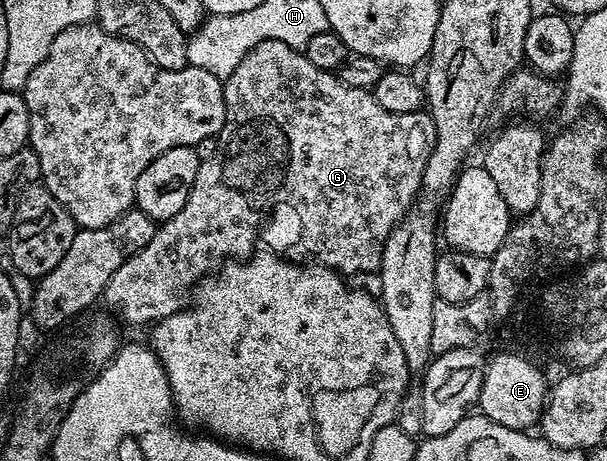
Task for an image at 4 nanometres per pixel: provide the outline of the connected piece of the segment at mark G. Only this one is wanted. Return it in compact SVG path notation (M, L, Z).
M263 40L263 44L255 44L243 60L239 60L239 68L224 79L225 88L225 123L217 135L217 147L211 159L201 163L195 176L195 184L191 184L191 196L187 196L187 204L175 216L160 223L151 236L151 244L147 248L139 248L135 256L131 256L107 280L103 302L113 310L121 310L121 318L125 322L134 322L141 326L144 322L156 324L167 316L185 309L191 291L202 278L214 273L226 260L244 260L250 257L249 238L258 234L266 242L268 249L290 260L312 260L314 263L336 270L342 276L349 274L369 274L380 271L383 248L387 244L387 236L397 227L398 222L414 209L413 201L422 193L421 181L423 168L427 168L427 156L431 156L431 148L435 144L435 124L433 117L424 109L415 112L387 112L373 99L369 90L360 90L342 82L336 73L315 68L304 52L296 46L288 46L279 40Z

